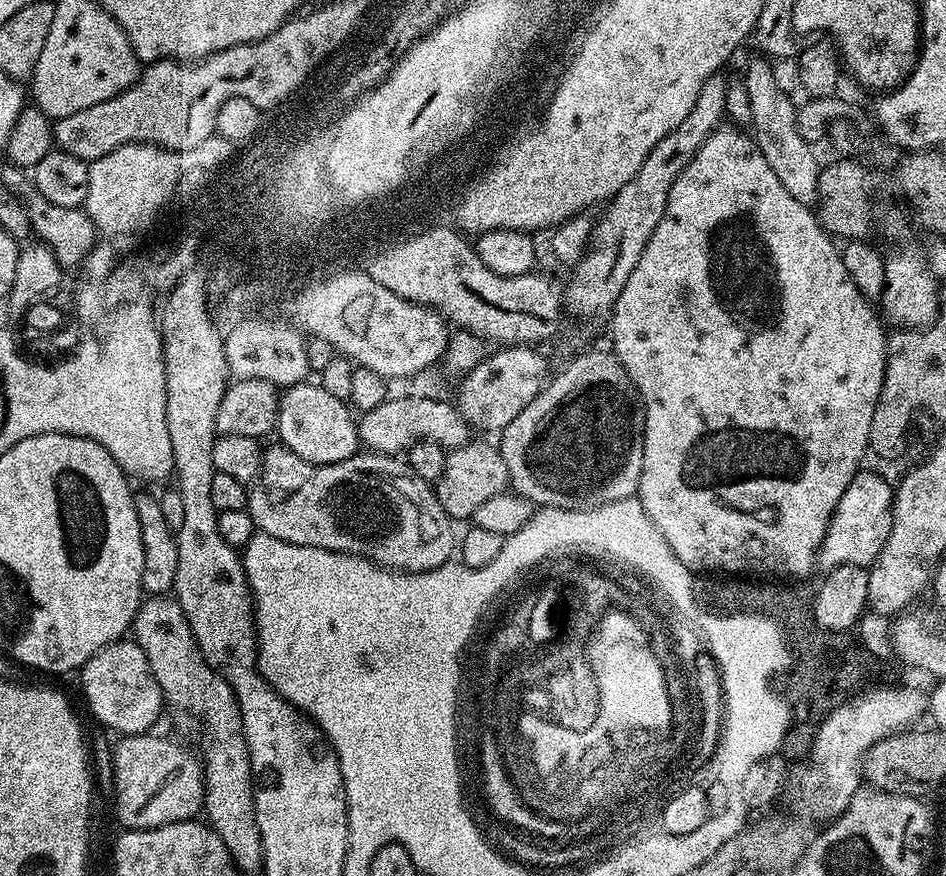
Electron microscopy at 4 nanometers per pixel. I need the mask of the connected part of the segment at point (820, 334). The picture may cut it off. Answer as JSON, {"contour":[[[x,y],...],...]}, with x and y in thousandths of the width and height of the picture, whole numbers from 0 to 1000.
{"contour":[[[762,144],[753,150],[751,158],[746,158],[746,162],[742,162],[738,176],[734,176],[734,180],[721,194],[721,199],[717,199],[717,203],[708,217],[708,226],[704,231],[700,253],[696,253],[696,258],[691,258],[691,267],[687,267],[687,276],[683,276],[683,285],[679,285],[679,295],[674,295],[674,304],[670,304],[666,317],[662,317],[662,326],[658,326],[658,336],[653,336],[653,345],[645,362],[645,371],[647,370],[645,397],[658,413],[662,427],[666,427],[672,446],[677,449],[677,459],[681,463],[681,517],[679,518],[679,546],[674,567],[688,596],[691,596],[691,599],[703,612],[708,627],[733,655],[798,655],[800,652],[840,655],[854,652],[855,645],[863,648],[867,620],[873,610],[877,591],[884,586],[886,568],[890,568],[890,564],[894,564],[894,555],[899,555],[905,540],[910,538],[909,524],[912,523],[913,516],[915,521],[919,515],[920,477],[924,477],[924,463],[928,463],[928,454],[932,450],[932,436],[939,412],[939,384],[937,378],[934,379],[936,371],[932,369],[927,353],[909,334],[907,326],[903,326],[903,317],[899,317],[892,303],[889,284],[886,279],[884,283],[884,279],[885,275],[876,269],[867,257],[864,243],[855,234],[841,229],[828,215],[827,208],[822,208],[818,194],[814,194],[814,185],[810,185],[810,180],[805,180],[805,171],[799,166],[798,159],[781,145]]]}

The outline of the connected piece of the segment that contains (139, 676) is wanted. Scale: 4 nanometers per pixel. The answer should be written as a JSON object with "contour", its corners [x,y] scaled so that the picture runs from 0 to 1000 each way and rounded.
{"contour":[[[128,728],[122,731],[119,735],[113,735],[89,757],[89,761],[84,764],[84,772],[85,785],[89,789],[89,799],[93,803],[98,820],[104,825],[119,831],[127,840],[151,840],[160,837],[164,832],[161,830],[164,829],[169,813],[171,817],[174,812],[175,805],[171,788],[159,765],[159,756],[154,756],[154,747],[150,747],[150,737],[146,737],[143,729]]]}

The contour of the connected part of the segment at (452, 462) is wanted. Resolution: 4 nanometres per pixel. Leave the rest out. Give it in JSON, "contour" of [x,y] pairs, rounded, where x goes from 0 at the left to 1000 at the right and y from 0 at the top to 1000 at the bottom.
{"contour":[[[496,505],[487,511],[477,513],[469,522],[469,535],[465,547],[460,549],[459,561],[467,582],[477,589],[479,595],[494,595],[510,578],[510,573],[522,568],[522,564],[538,556],[535,527],[527,510],[520,507],[502,507]]]}

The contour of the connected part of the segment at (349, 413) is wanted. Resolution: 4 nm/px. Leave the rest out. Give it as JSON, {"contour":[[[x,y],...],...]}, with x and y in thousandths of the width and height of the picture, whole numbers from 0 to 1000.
{"contour":[[[337,436],[328,437],[312,438],[297,451],[291,486],[291,492],[296,493],[295,506],[329,530],[352,530],[377,519],[382,506],[373,467],[365,458],[353,454]]]}

